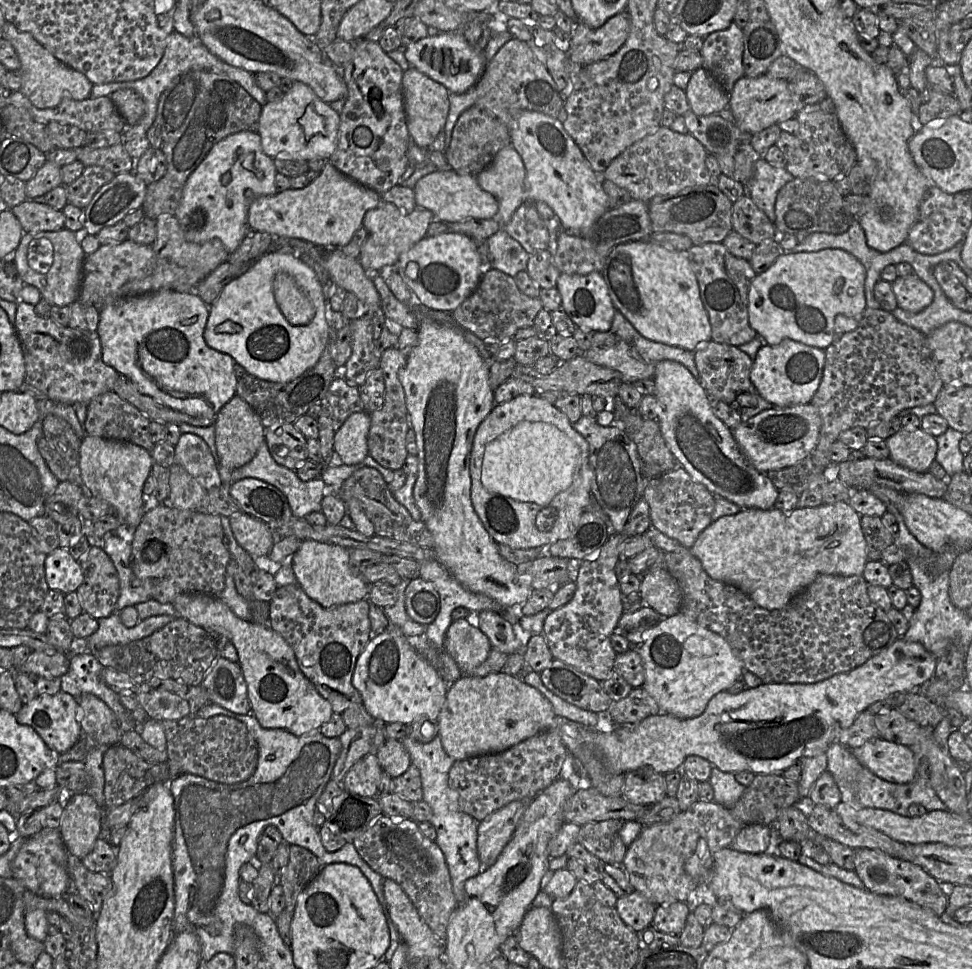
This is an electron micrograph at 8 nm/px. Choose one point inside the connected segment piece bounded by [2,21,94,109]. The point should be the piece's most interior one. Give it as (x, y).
(46, 82)

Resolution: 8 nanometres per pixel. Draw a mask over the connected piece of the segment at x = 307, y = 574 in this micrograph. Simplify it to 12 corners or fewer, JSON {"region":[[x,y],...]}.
{"region":[[303,540],[298,585],[324,608],[367,599],[348,549]]}

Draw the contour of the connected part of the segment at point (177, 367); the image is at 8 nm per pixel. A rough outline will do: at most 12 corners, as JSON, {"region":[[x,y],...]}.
{"region":[[160,290],[99,309],[102,359],[143,394],[216,416],[235,360],[209,305]]}

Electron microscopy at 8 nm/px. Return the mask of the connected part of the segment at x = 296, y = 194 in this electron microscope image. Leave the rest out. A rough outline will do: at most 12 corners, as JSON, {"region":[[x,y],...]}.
{"region":[[327,161],[307,186],[255,197],[249,230],[351,241],[377,191]]}

